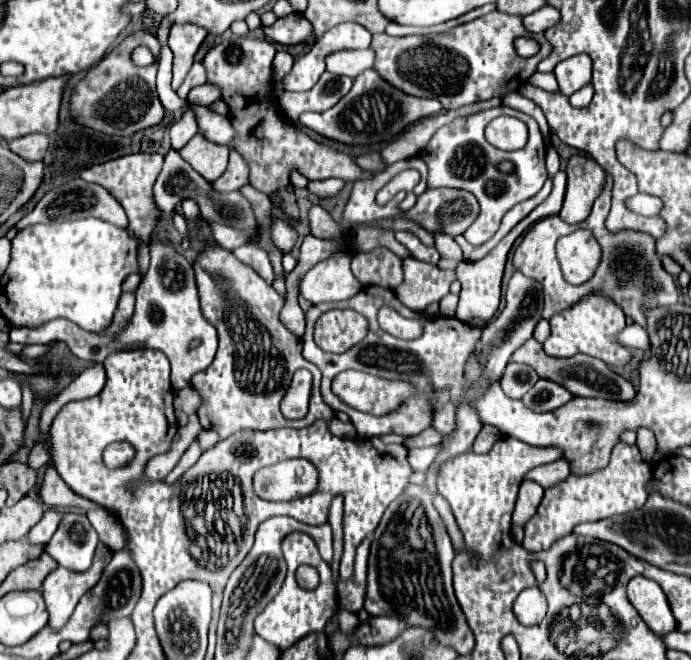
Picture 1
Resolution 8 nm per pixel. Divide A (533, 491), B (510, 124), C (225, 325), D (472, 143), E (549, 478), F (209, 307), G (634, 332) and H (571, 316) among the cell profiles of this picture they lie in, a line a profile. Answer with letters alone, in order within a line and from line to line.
A
B
C F
D
E
G
H

